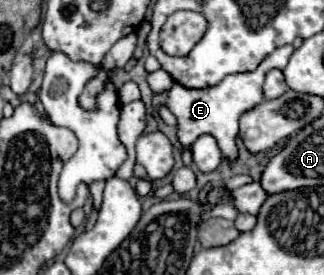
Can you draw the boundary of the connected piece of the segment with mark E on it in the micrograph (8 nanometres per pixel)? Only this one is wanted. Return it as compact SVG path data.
M291 44L275 48L259 64L259 68L255 72L231 74L231 76L223 78L219 84L209 86L209 88L189 90L189 88L185 88L185 86L181 86L177 82L169 88L169 92L167 92L167 106L169 106L169 110L177 118L177 140L183 146L183 162L185 162L185 166L191 166L191 162L193 162L191 146L195 144L195 140L201 134L211 134L217 140L217 146L219 146L223 158L237 160L239 150L237 150L237 142L235 140L237 140L237 134L239 134L239 118L241 118L241 114L249 112L251 108L255 108L257 104L263 102L263 90L261 90L261 86L263 86L265 74L269 70L273 70L273 68L283 70L287 66L287 60L293 54L293 50L295 48Z

